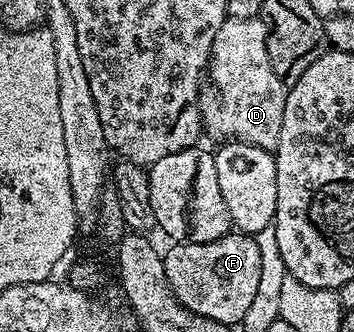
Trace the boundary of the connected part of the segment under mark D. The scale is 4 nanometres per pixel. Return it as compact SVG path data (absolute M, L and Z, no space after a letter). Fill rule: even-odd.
M263 17L225 18L218 36L214 36L212 60L206 75L206 85L200 96L200 121L205 135L219 140L249 142L264 150L275 151L282 132L282 112L286 108L286 83L274 72L266 48L268 26Z

